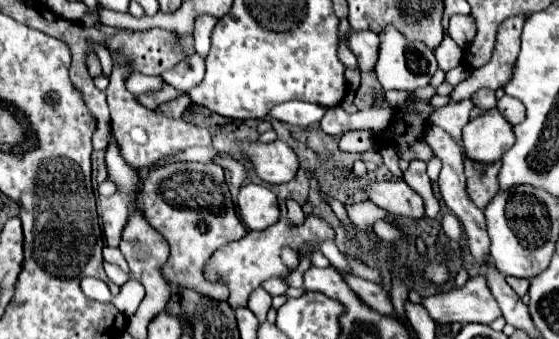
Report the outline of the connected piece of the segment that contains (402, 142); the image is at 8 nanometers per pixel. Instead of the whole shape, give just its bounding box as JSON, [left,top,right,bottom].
[386,86,434,160]

